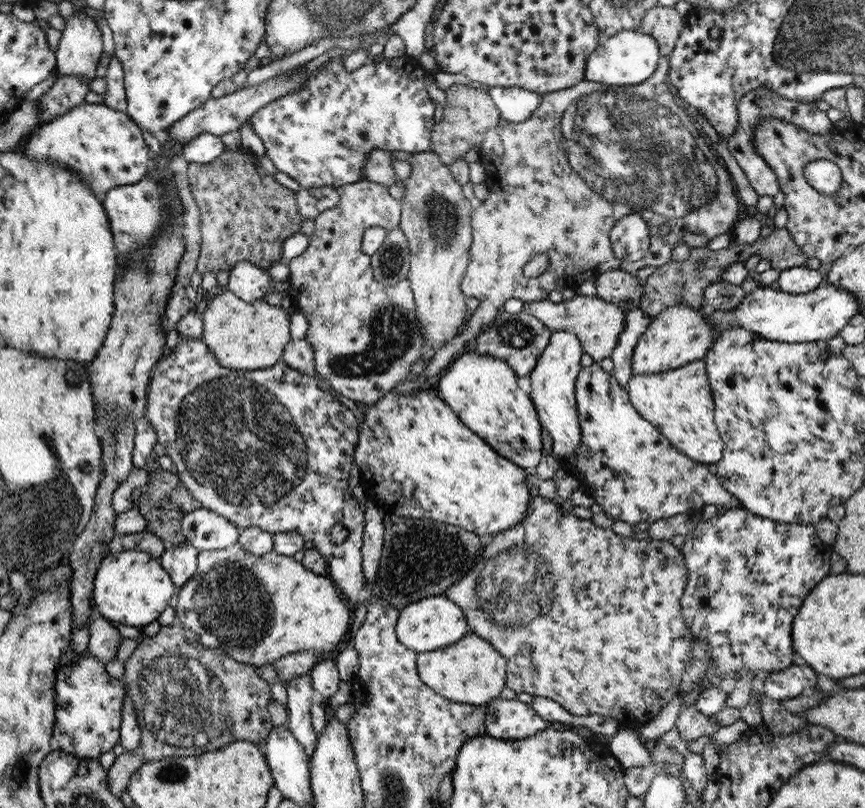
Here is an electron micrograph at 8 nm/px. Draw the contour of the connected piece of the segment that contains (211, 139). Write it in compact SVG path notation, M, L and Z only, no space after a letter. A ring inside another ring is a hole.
M203 132L183 145L180 154L176 154L174 158L181 157L188 163L213 162L224 150L225 146L221 137Z

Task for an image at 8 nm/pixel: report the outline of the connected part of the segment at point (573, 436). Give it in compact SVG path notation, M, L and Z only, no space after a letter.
M554 333L550 336L548 346L538 358L534 370L530 372L532 392L529 398L536 407L541 425L553 438L552 458L554 461L572 462L576 458L576 450L582 444L582 429L578 421L576 409L575 384L578 373L582 369L580 356L583 348L578 336L571 333Z

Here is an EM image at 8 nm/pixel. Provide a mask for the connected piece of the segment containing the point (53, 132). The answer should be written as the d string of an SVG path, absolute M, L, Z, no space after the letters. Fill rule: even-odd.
M86 101L62 116L43 122L17 149L30 159L52 159L56 163L64 163L76 171L98 197L114 187L142 180L152 160L140 126L128 114L104 103Z

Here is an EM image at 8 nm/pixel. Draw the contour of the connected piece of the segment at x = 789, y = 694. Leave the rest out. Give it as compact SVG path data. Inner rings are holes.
M797 656L792 666L784 670L770 672L764 682L762 692L770 698L785 701L815 690L818 687L816 672L810 666L802 664L800 658Z

